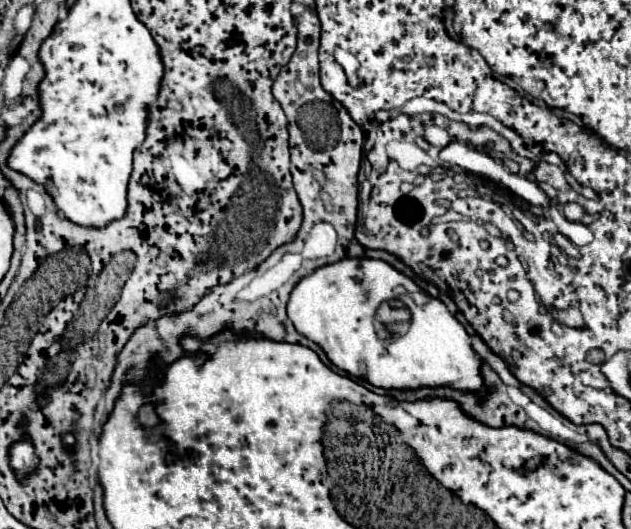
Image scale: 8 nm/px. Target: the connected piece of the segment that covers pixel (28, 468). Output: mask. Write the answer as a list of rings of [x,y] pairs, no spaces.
[[[24,436],[24,440],[20,440],[12,446],[10,464],[18,476],[26,476],[38,466],[38,456],[34,452],[34,446],[28,442],[26,436]]]

